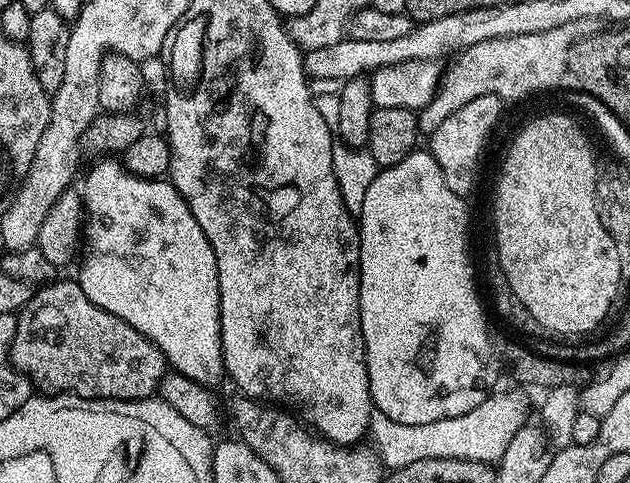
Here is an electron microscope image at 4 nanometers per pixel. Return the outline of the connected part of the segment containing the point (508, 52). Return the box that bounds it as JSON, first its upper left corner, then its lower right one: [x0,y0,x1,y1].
[417,19,598,135]

